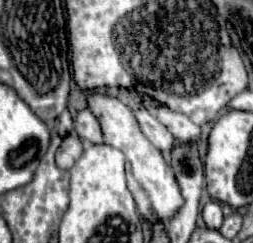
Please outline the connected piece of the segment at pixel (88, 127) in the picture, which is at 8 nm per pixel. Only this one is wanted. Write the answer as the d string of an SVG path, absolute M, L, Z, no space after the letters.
M81 110L77 120L75 120L75 132L91 144L101 144L103 142L103 132L101 132L101 124L95 118L95 114L91 110Z

